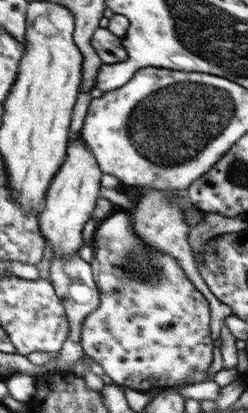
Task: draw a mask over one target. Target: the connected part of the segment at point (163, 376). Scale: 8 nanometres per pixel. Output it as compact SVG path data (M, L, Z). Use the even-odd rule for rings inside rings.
M119 211L110 213L108 217L103 219L97 226L94 240L91 245L93 259L90 263L93 273L93 278L96 279L97 289L100 290L100 305L90 313L83 324L81 324L81 336L80 343L84 349L85 355L91 357L94 361L99 363L103 367L103 371L111 377L115 384L119 386L125 385L132 390L142 391L146 389L156 388L169 388L174 385L187 385L201 383L203 381L209 381L210 377L207 374L209 366L213 363L213 348L214 341L210 335L210 306L207 299L197 290L197 287L192 283L181 266L177 263L177 260L171 256L167 256L166 253L155 251L152 247L149 247L134 231L132 230L132 223L130 220L130 213L125 211Z

